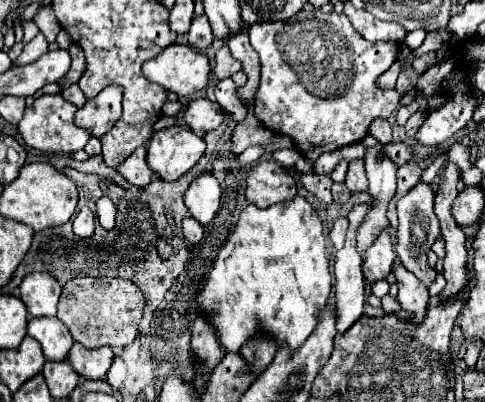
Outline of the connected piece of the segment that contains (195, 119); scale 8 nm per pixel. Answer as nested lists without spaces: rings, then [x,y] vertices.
[[[194,99],[184,109],[184,123],[194,133],[208,133],[212,129],[218,129],[224,115],[218,103],[212,103],[208,99]]]

